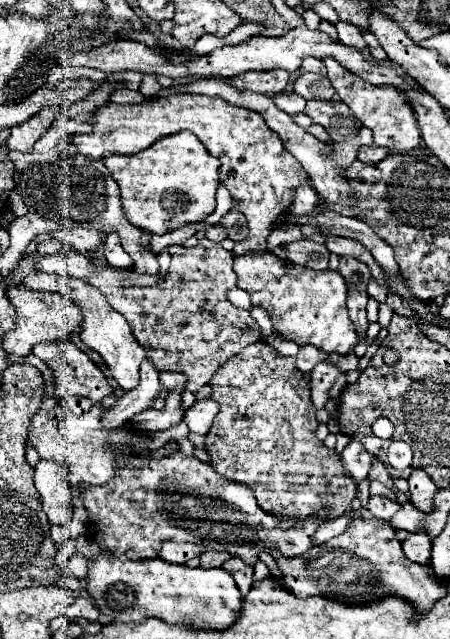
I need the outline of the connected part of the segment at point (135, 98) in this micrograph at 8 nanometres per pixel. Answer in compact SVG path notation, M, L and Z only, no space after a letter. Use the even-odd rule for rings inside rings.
M117 89L110 96L110 102L123 105L127 105L127 103L141 103L143 99L145 97L141 95L141 91L129 91L129 89Z

